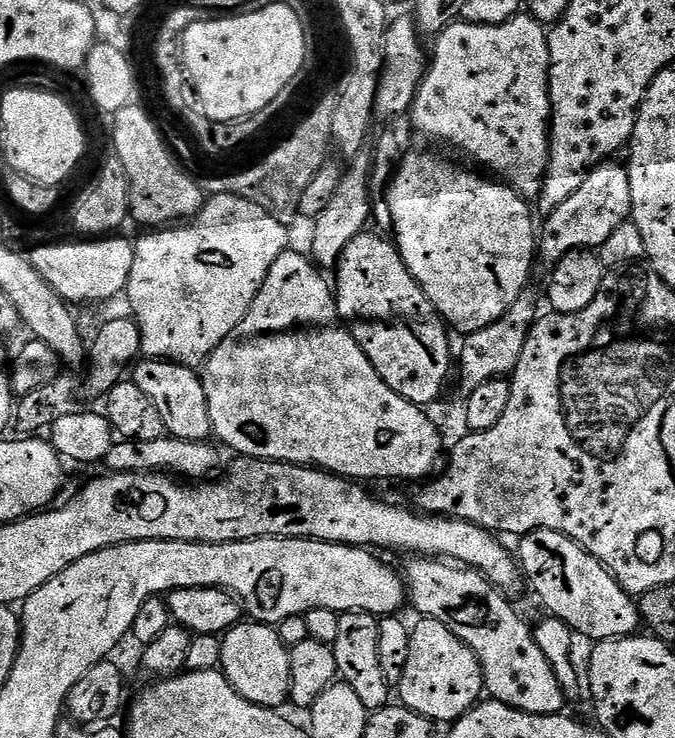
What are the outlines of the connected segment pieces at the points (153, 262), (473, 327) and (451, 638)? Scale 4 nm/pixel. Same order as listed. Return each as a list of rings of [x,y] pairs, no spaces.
[[[213,195],[201,208],[200,215],[191,222],[185,223],[183,226],[168,226],[163,230],[152,230],[144,234],[148,236],[142,237],[141,240],[137,239],[135,241],[134,266],[130,270],[126,297],[128,296],[128,304],[132,307],[133,313],[131,312],[131,315],[135,319],[136,325],[140,327],[141,353],[153,360],[170,360],[174,364],[187,364],[189,366],[203,365],[213,350],[240,325],[242,318],[246,318],[266,274],[274,266],[276,259],[283,252],[289,251],[288,231],[290,231],[289,225],[278,222],[278,218],[274,218],[269,212],[262,210],[262,206],[258,206],[246,198]]]
[[[409,151],[404,157],[386,196],[396,232],[394,243],[410,274],[445,321],[457,324],[461,333],[477,332],[502,318],[529,287],[532,259],[535,261],[538,256],[538,224],[532,221],[529,201],[506,182],[489,178],[471,167],[451,164],[432,152],[416,151]]]
[[[431,618],[417,621],[412,628],[406,674],[402,674],[398,685],[399,703],[422,714],[427,720],[455,722],[475,704],[481,703],[485,695],[482,666],[474,650],[470,650],[470,646],[466,646],[466,642],[462,642],[462,638],[455,636],[449,628],[442,626],[442,622]]]

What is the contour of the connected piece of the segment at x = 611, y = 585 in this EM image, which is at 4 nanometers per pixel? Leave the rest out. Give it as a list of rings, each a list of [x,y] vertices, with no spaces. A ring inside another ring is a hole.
[[[550,530],[527,532],[518,544],[518,563],[526,584],[544,603],[544,612],[568,624],[573,633],[581,632],[599,642],[633,635],[641,627],[637,601],[581,544]]]

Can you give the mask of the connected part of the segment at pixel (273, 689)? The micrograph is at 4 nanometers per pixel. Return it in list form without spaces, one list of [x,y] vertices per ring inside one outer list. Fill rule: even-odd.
[[[241,622],[229,632],[223,633],[220,645],[220,668],[230,686],[234,686],[242,698],[263,708],[277,710],[289,703],[290,649],[282,642],[279,631],[273,625]]]

